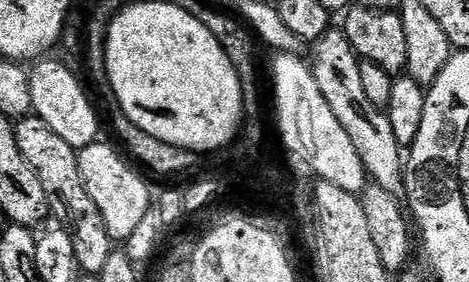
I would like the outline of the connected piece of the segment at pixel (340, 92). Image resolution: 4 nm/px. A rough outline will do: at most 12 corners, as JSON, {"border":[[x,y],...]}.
{"border":[[345,32],[313,43],[312,73],[369,181],[404,190],[404,150],[364,93]]}

